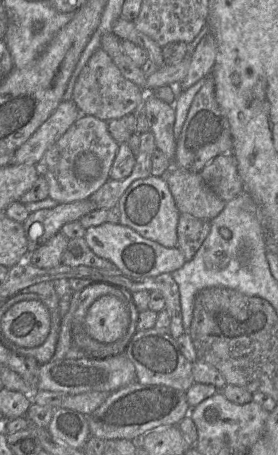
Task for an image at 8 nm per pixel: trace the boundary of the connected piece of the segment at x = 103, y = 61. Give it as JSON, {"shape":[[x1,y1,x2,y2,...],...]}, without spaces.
{"shape":[[99,48,89,58,78,76,73,89,73,101,81,114,108,122,139,111,145,94,141,87,126,79,108,53]]}

